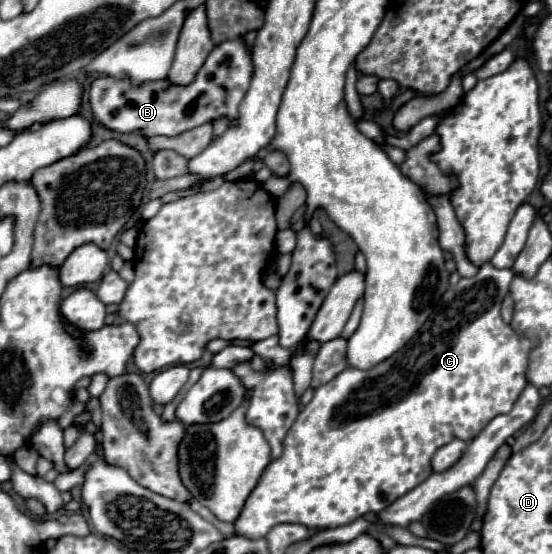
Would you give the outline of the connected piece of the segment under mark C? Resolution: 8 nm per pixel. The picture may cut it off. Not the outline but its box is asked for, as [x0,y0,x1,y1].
[236,262,536,538]

